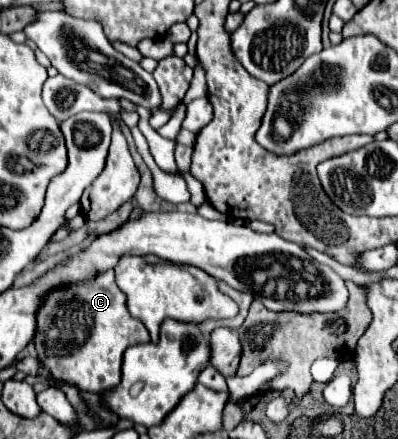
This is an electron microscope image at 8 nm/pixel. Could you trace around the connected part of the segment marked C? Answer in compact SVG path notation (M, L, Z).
M103 271L101 275L97 273L85 283L71 283L65 285L63 291L49 291L39 309L37 309L37 329L33 337L33 345L37 349L37 355L45 367L49 367L51 375L55 379L63 379L67 383L77 385L81 391L89 393L101 393L101 389L113 389L119 385L121 379L121 355L127 347L137 345L137 343L147 343L149 333L147 329L129 315L127 311L127 301L121 289L115 285L113 271Z

